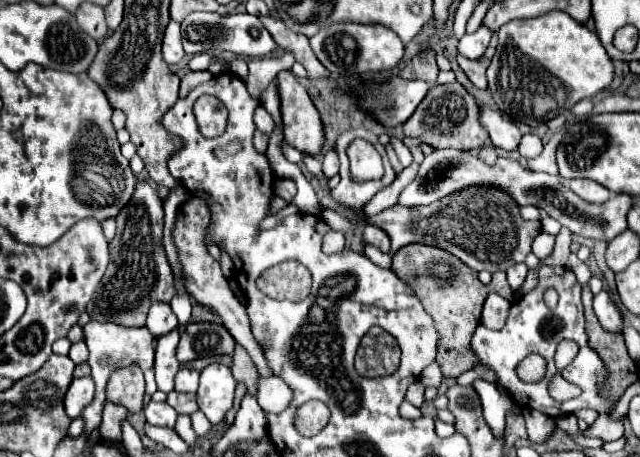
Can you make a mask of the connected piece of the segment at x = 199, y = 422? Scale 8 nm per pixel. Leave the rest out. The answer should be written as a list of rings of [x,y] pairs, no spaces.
[[[196,411],[196,413],[192,415],[192,427],[194,427],[194,431],[202,437],[202,435],[206,435],[206,433],[212,429],[212,423],[202,415],[202,411]]]

